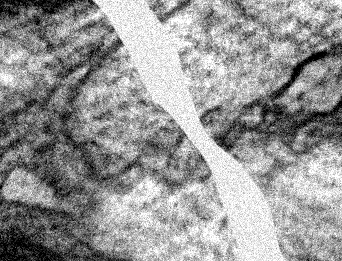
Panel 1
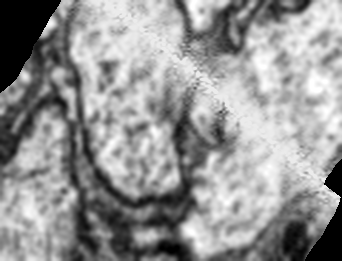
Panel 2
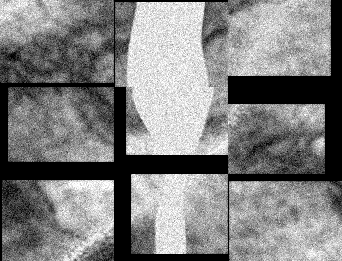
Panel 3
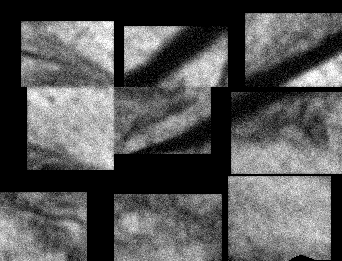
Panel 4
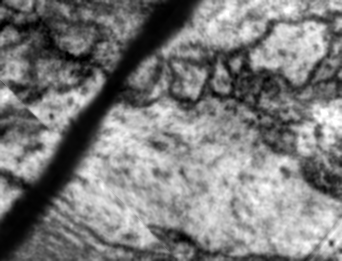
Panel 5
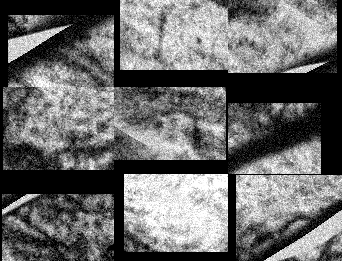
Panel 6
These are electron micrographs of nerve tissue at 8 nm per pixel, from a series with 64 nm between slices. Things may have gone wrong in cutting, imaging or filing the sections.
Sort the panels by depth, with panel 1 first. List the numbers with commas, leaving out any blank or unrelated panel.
1, 2, 3, 4, 5, 6

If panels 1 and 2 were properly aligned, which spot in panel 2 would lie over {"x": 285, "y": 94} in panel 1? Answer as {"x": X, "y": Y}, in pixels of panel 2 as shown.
{"x": 192, "y": 25}

